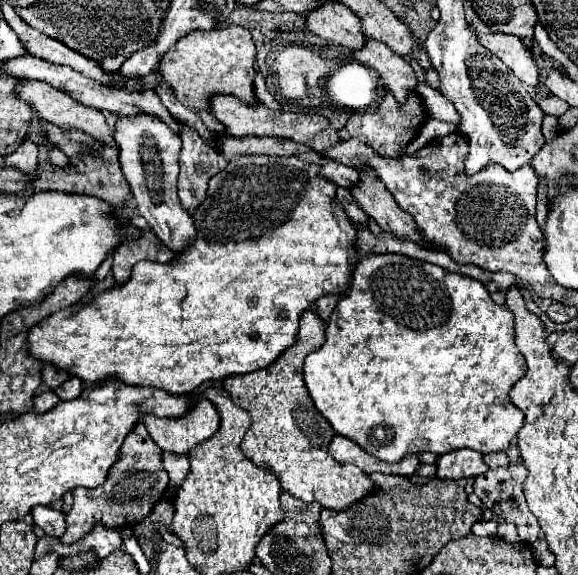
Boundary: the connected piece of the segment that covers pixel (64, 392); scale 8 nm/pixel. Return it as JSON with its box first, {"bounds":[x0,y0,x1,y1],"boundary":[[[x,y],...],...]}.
{"bounds":[54,376,82,400],"boundary":[[[70,376],[62,386],[58,386],[54,390],[54,394],[60,398],[60,400],[74,400],[78,398],[82,392],[82,380],[76,378],[76,376]]]}

